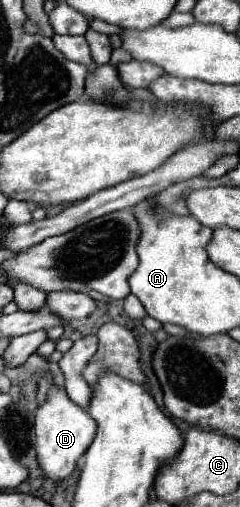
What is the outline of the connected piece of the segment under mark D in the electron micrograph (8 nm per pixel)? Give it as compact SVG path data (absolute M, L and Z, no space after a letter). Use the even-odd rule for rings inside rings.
M51 386L49 398L43 406L39 406L35 416L35 450L37 450L37 462L43 474L55 482L61 482L69 478L77 466L77 460L87 452L95 438L95 420L85 412L83 408L75 406L65 390Z

